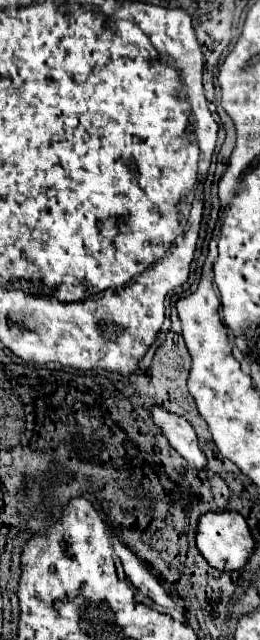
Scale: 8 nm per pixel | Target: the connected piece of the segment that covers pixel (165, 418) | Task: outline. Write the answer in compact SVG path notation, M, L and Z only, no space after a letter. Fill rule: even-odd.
M157 404L151 406L149 412L151 412L151 418L153 418L155 426L161 428L161 432L165 434L165 438L169 440L169 444L189 464L193 464L195 468L201 470L207 464L207 460L205 460L205 454L201 452L201 448L197 444L197 436L195 436L195 430L191 428L191 424L183 416L171 414L171 412L167 412L165 408L161 408Z

